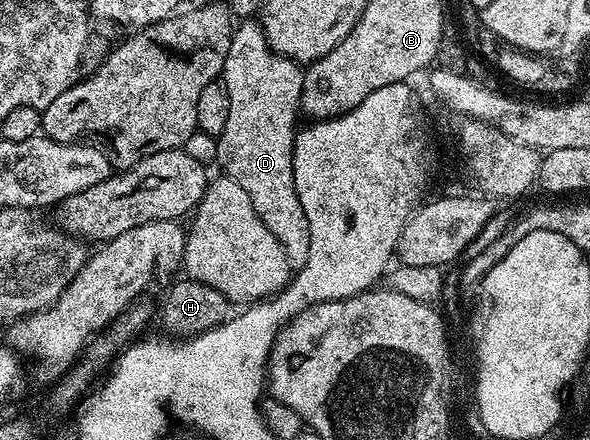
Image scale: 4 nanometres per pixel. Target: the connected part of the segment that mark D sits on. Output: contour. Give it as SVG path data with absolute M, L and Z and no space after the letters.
M242 22L233 29L228 52L224 58L224 66L220 77L226 85L228 102L228 122L224 122L224 130L217 136L217 163L222 163L221 171L232 177L248 194L260 222L272 230L272 234L284 246L284 254L288 254L291 269L297 270L308 262L308 246L310 245L310 223L304 214L304 206L300 206L300 198L296 194L294 181L294 119L300 116L299 108L302 98L303 65L281 56L270 49L266 41L266 32L261 23Z

